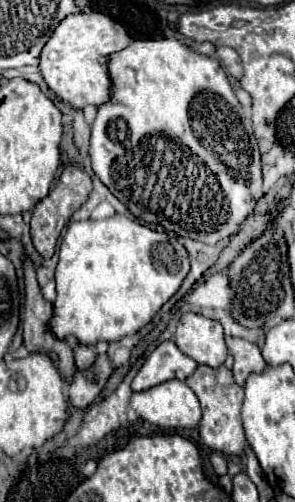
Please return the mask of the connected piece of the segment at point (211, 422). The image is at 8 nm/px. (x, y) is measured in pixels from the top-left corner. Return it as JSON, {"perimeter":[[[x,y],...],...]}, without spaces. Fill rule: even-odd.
{"perimeter":[[[198,366],[194,370],[194,374],[186,378],[186,384],[198,396],[200,406],[202,406],[202,422],[200,422],[198,430],[200,430],[200,438],[204,440],[204,444],[210,446],[212,450],[220,450],[224,454],[244,454],[246,438],[244,438],[244,430],[242,430],[242,420],[240,420],[244,390],[242,390],[242,386],[238,386],[234,382],[232,372],[226,366],[220,366],[220,368]]]}

